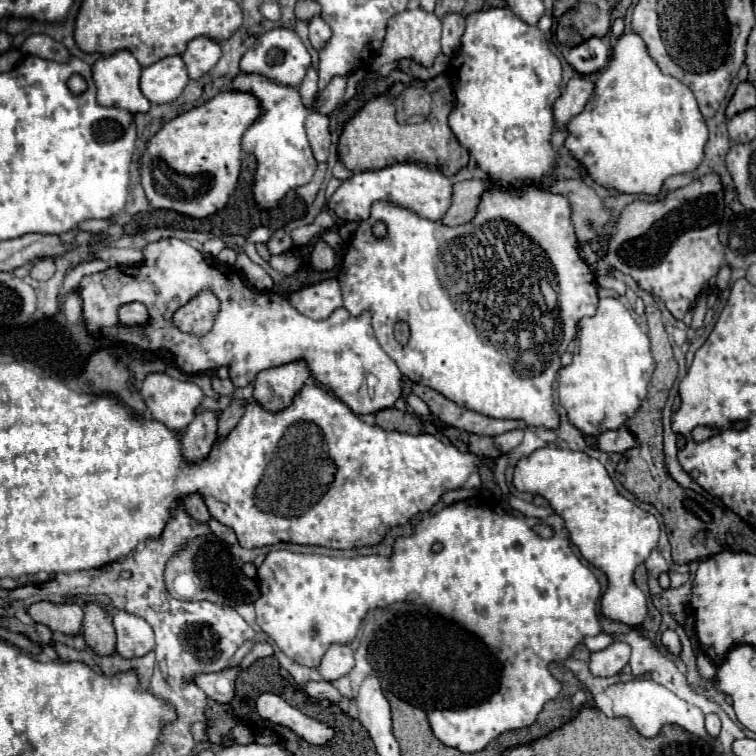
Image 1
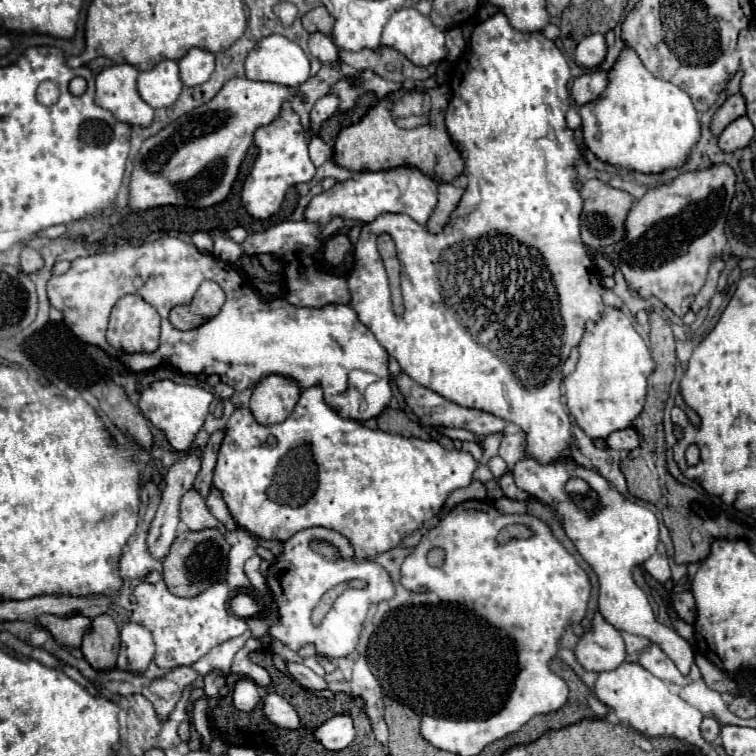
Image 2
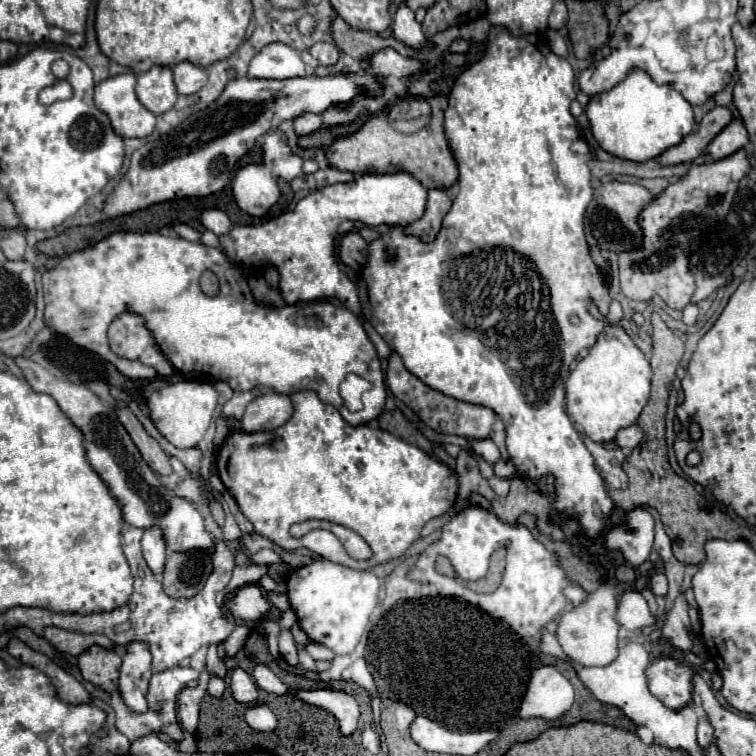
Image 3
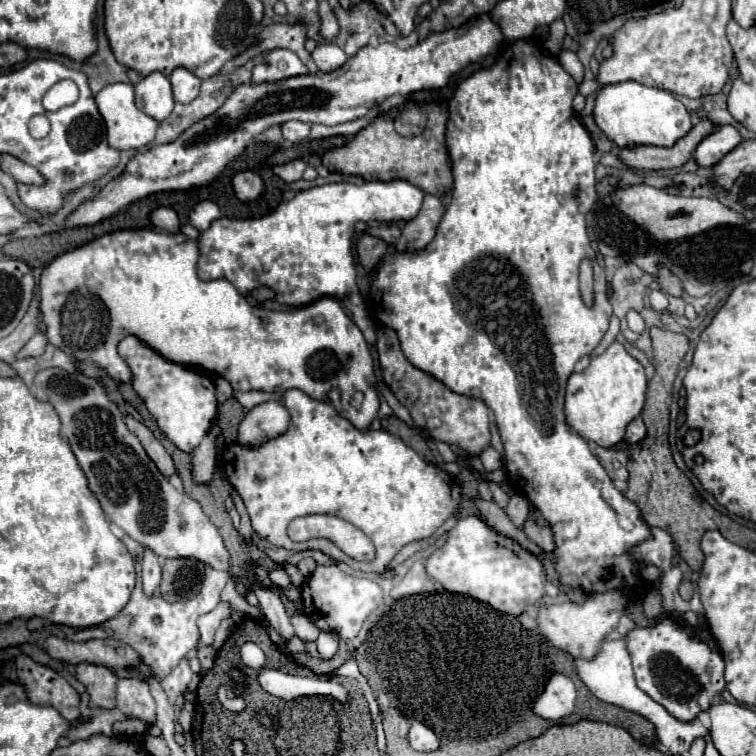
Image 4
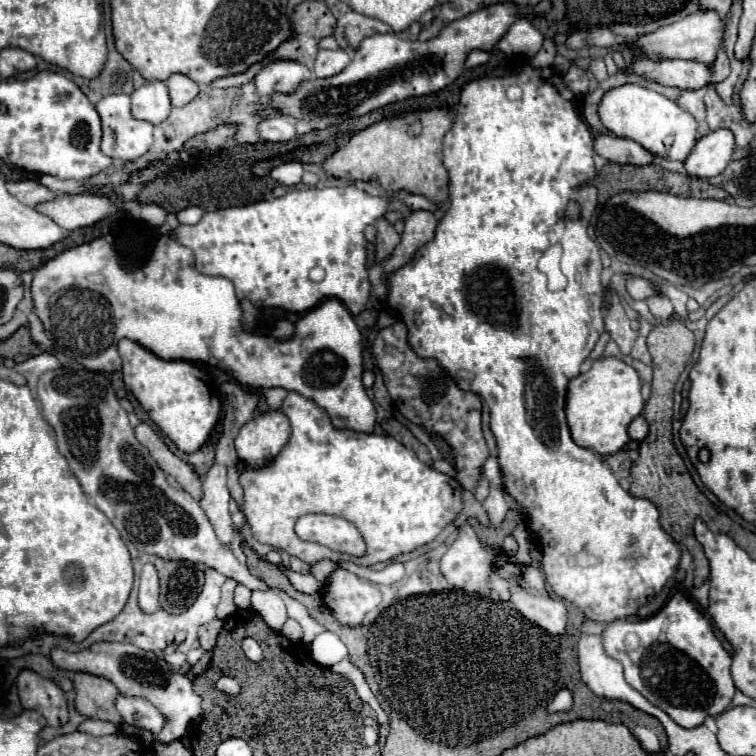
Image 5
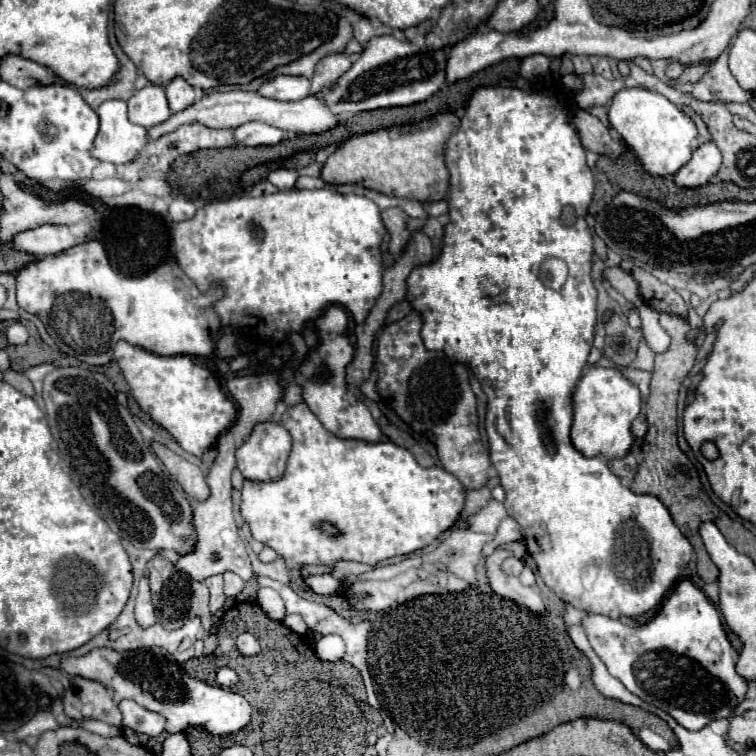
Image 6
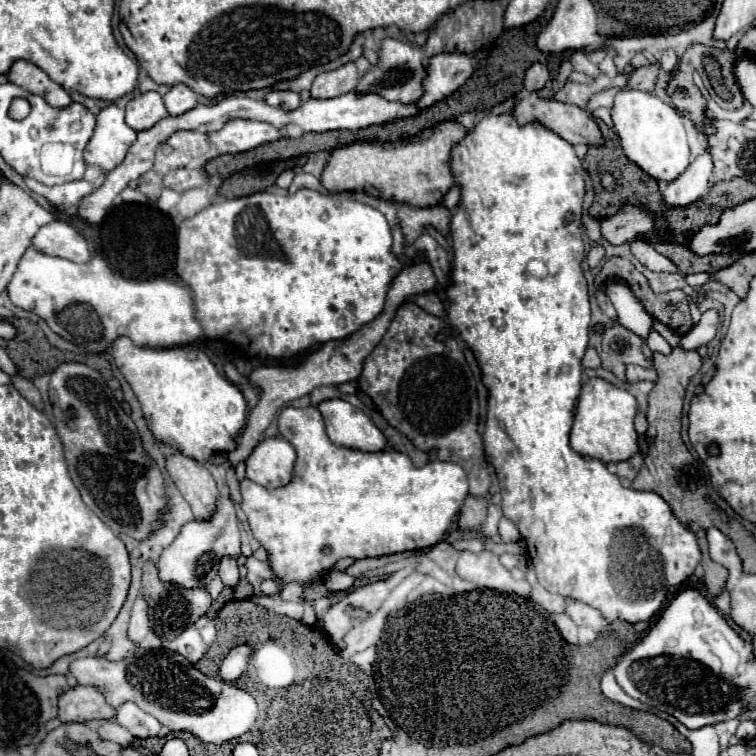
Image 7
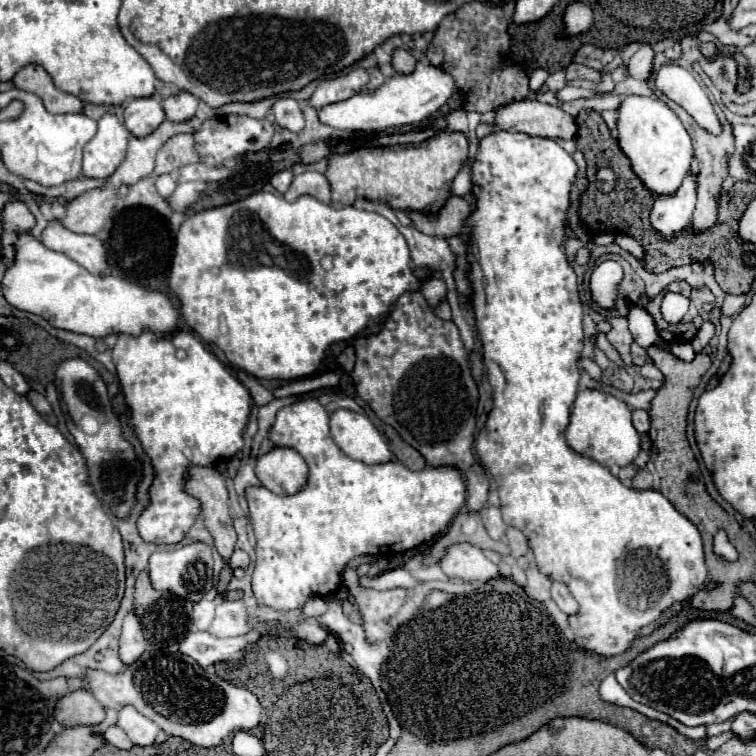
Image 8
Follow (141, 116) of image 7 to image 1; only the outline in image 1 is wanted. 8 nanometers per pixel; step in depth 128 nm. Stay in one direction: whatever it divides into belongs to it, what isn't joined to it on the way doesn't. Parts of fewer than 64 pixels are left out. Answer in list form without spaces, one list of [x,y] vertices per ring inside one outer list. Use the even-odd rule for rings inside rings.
[[[168,56],[142,70],[140,90],[152,104],[168,104],[182,94],[188,80],[184,60]]]

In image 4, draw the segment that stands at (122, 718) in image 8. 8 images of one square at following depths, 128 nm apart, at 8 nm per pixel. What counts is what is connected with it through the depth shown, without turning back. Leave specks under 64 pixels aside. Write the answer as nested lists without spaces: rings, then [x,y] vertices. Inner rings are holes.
[[[120,678],[116,692],[116,708],[126,718],[138,718],[148,724],[156,722],[156,704],[146,680]]]

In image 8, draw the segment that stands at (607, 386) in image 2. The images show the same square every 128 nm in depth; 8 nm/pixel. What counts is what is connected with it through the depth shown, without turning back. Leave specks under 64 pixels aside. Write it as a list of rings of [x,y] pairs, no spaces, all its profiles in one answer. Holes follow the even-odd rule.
[[[582,390],[578,392],[572,412],[570,412],[570,422],[566,428],[566,442],[568,446],[584,456],[590,458],[602,466],[628,466],[636,460],[640,452],[640,436],[636,428],[632,426],[632,410],[618,398],[604,394],[600,390]]]

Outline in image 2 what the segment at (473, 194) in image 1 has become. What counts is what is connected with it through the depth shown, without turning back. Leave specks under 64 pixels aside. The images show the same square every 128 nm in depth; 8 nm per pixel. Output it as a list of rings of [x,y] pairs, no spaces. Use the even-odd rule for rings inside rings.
[[[440,184],[438,186],[438,204],[436,204],[430,220],[426,222],[426,230],[430,234],[438,234],[444,228],[444,224],[448,222],[448,216],[458,206],[462,192],[464,192],[462,188],[456,188],[452,184]]]

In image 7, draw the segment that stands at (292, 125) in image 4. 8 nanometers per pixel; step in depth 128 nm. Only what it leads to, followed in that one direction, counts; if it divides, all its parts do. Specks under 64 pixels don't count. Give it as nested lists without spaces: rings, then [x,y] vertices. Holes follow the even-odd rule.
[[[234,118],[232,122],[226,122],[224,128],[208,134],[208,142],[218,154],[246,152],[274,140],[278,140],[278,130],[272,124],[242,118]]]

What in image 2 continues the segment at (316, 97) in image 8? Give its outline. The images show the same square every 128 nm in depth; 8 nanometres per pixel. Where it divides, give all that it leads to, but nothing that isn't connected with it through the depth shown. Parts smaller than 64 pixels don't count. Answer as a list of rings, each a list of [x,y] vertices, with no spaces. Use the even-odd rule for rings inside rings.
[[[318,32],[310,34],[308,50],[322,64],[336,64],[338,62],[338,50],[336,50],[334,42],[330,40],[330,36],[324,36],[324,34],[318,34]]]

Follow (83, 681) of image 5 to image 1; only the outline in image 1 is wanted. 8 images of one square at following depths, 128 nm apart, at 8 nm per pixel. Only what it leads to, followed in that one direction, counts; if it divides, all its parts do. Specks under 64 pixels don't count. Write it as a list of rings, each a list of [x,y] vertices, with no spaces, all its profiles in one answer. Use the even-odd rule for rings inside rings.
[[[88,604],[84,608],[84,642],[100,656],[110,656],[116,650],[116,634],[112,626],[112,616],[96,606]]]

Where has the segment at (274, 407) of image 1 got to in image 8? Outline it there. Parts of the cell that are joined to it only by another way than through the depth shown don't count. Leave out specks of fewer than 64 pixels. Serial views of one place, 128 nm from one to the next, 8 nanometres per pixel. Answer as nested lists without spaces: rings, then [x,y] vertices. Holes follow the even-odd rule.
[[[272,448],[258,458],[256,476],[274,494],[296,494],[308,482],[308,464],[292,448]]]

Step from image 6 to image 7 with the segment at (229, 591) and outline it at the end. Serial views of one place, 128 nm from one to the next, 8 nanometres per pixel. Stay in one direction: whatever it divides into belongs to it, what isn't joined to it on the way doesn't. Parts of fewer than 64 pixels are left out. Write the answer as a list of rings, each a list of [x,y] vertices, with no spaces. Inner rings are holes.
[[[222,558],[218,574],[220,574],[220,578],[226,586],[234,588],[238,584],[238,564],[236,564],[236,560],[234,558]]]

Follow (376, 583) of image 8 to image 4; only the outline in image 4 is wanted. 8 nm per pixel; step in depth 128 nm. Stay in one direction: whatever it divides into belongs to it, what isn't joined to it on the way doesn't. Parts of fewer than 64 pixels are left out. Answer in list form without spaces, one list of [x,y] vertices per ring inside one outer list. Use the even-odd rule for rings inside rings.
[[[282,564],[282,566],[276,566],[276,568],[270,572],[270,580],[272,580],[276,586],[280,586],[280,588],[294,588],[290,576],[288,576],[286,570],[284,570],[284,564]]]

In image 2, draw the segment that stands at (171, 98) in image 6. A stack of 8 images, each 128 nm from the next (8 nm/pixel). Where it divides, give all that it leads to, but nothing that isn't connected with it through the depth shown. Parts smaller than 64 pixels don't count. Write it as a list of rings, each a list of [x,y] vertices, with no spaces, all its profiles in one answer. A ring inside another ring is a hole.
[[[192,48],[184,58],[178,60],[178,68],[180,68],[180,80],[184,86],[188,88],[200,86],[210,78],[214,70],[214,54],[200,48]]]

